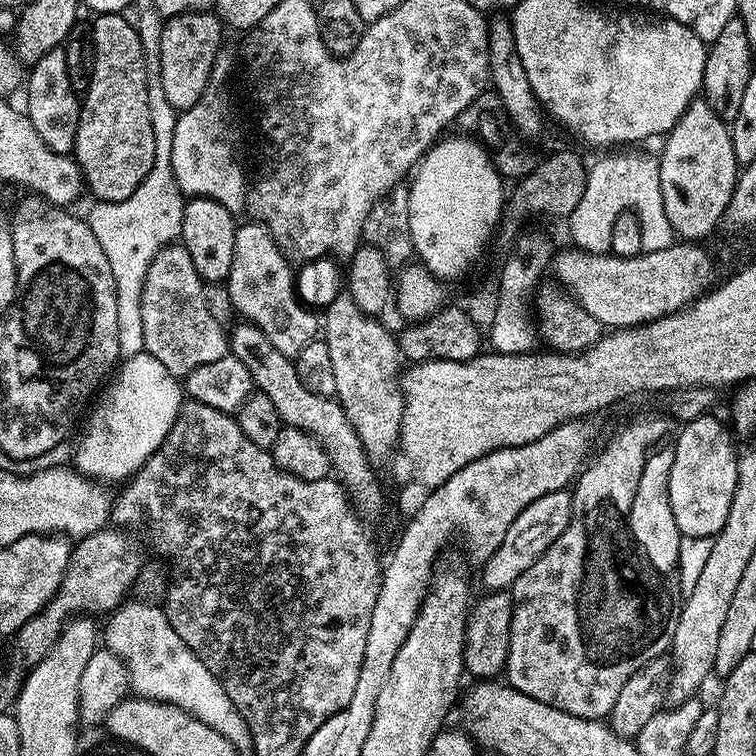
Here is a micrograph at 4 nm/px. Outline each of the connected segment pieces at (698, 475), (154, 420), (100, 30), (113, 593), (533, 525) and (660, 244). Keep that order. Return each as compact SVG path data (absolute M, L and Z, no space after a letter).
M712 415L687 421L676 437L676 453L668 475L668 497L681 537L717 536L722 526L726 526L734 486L738 486L738 448L732 445L733 433L725 421L724 425Z
M146 351L127 357L119 365L115 376L116 381L112 385L109 383L103 389L104 397L101 398L96 413L89 418L88 425L85 426L84 433L80 436L80 441L75 441L74 444L76 471L97 482L109 482L108 480L124 482L135 476L139 468L160 449L166 434L170 434L170 426L174 426L182 403L181 381L172 376L166 370L166 366L158 362L158 358L154 358Z
M102 12L92 24L92 81L88 93L82 96L74 159L84 175L87 191L92 191L97 201L122 202L122 198L130 198L142 186L142 178L150 174L150 166L154 166L154 126L150 126L144 51L135 23L126 17L119 12Z
M105 526L75 541L72 558L54 598L15 633L16 649L12 652L12 660L18 667L31 670L35 664L42 662L69 620L85 614L96 614L92 612L111 614L125 603L132 584L138 578L142 556L139 546L126 533L112 527Z
M571 491L542 494L542 498L530 502L530 506L526 506L522 510L522 514L518 514L518 518L514 518L510 530L506 530L506 534L502 538L502 546L498 546L498 550L494 550L494 554L490 554L488 561L482 565L485 589L511 589L515 580L526 570L530 570L530 566L534 566L534 562L538 562L540 555L564 533L571 520Z
M604 154L600 161L596 165L591 165L588 168L588 181L586 182L586 190L582 194L582 198L578 202L578 206L574 206L572 215L567 217L566 225L568 224L568 232L572 235L571 243L575 247L579 248L581 252L593 252L599 256L611 253L612 247L610 246L610 230L614 226L614 218L618 218L618 214L623 212L635 212L638 222L642 226L642 246L644 251L653 252L654 250L666 250L674 242L674 233L670 222L666 218L666 206L662 206L662 182L660 181L660 162L655 155L652 156L642 156L640 154L628 154L626 156L608 156L612 154Z

